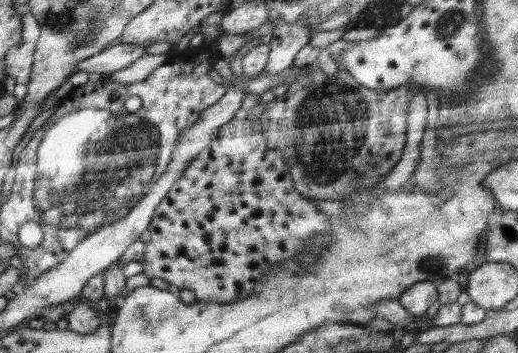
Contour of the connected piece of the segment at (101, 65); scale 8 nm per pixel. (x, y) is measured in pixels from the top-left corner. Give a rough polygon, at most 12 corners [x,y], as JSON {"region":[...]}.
{"region":[[120,43],[82,60],[76,72],[103,77],[145,54],[145,46]]}

